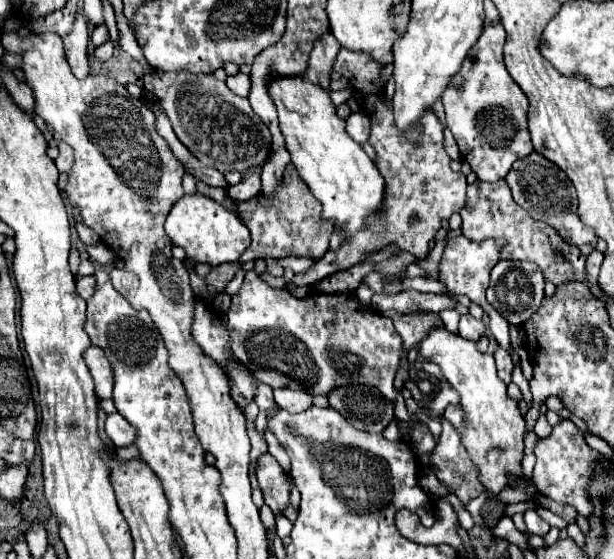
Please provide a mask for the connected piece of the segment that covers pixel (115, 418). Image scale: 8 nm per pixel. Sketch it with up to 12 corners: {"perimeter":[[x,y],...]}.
{"perimeter":[[119,413],[107,415],[105,433],[115,447],[133,443],[133,427]]}

